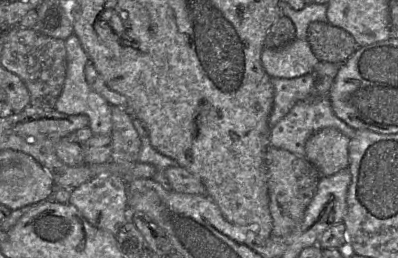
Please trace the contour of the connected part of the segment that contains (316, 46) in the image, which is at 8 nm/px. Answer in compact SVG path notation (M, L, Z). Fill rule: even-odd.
M311 23L305 40L319 61L337 65L347 61L359 48L348 32L330 23Z

